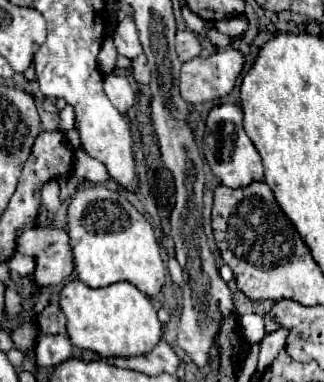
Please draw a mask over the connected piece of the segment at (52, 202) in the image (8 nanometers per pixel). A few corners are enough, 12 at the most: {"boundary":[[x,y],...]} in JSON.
{"boundary":[[50,180],[42,188],[42,204],[48,208],[48,218],[60,208],[60,186]]}

